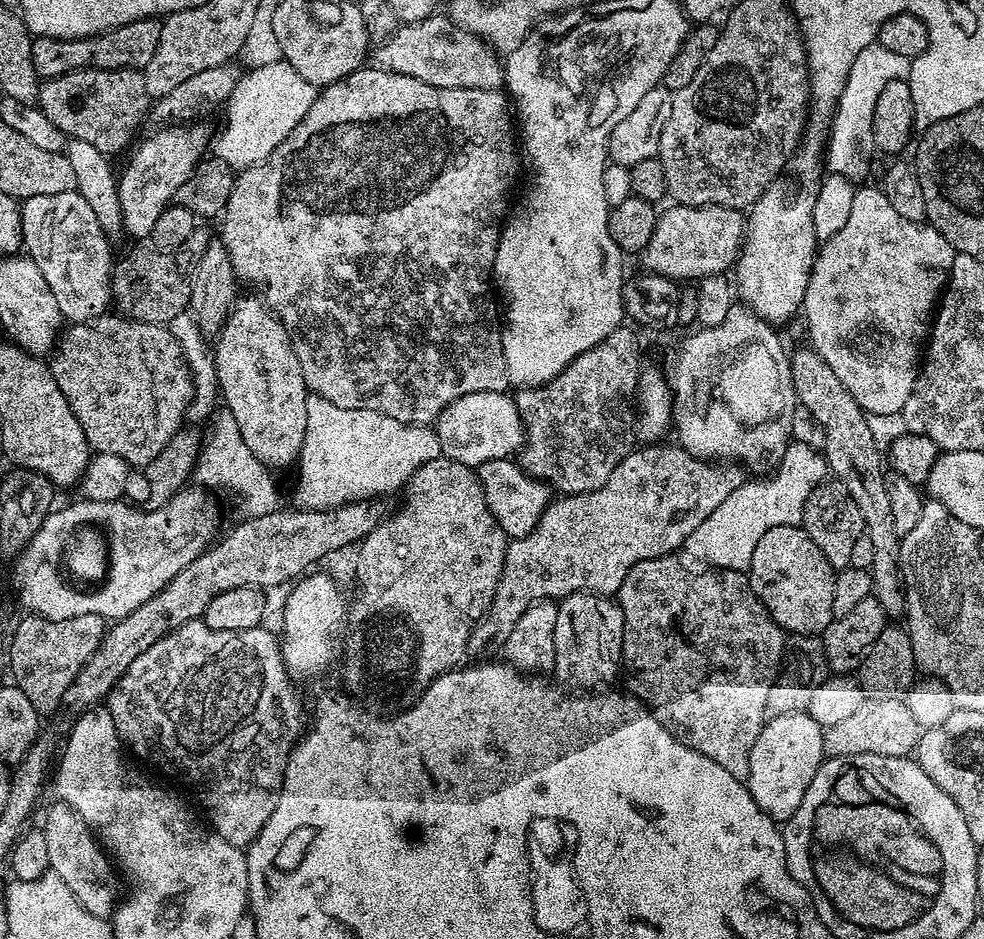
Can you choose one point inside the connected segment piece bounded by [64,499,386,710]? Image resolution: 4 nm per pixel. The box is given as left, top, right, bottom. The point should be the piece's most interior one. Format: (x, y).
(264, 551)

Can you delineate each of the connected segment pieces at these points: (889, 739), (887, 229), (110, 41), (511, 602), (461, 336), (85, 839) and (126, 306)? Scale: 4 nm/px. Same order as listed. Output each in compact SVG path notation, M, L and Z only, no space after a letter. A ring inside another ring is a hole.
M872 694L858 706L855 714L824 729L824 755L846 758L854 754L882 754L886 758L911 757L916 751L916 743L920 741L921 729L912 717L910 706L906 706L903 698L896 694Z
M863 187L856 189L846 226L823 241L815 253L816 260L811 261L812 273L806 286L802 316L808 319L811 347L834 370L842 386L850 390L854 402L873 417L892 416L895 412L903 413L906 398L914 390L938 297L947 285L957 251L931 224L902 218L879 187Z
M151 16L138 22L130 22L126 26L118 26L109 32L86 38L50 38L37 36L30 46L30 58L34 58L34 70L41 81L58 78L62 74L77 72L83 68L98 70L122 70L135 68L142 70L154 58L154 50L158 50L158 40L162 38L162 23Z
M652 442L647 446L640 447L637 447L626 458L622 458L622 462L618 462L618 466L614 466L614 474L610 474L610 478L601 488L583 492L582 494L574 494L573 496L561 495L559 497L560 500L553 499L549 503L548 509L542 514L538 526L534 526L534 530L530 530L530 534L526 534L517 540L509 539L508 549L506 550L506 562L502 570L502 578L498 582L498 590L494 594L494 602L488 607L487 612L483 613L479 623L472 629L471 643L473 645L503 645L504 640L510 638L510 634L515 630L518 618L522 618L522 614L526 614L526 610L531 604L538 604L544 601L559 602L565 596L575 592L593 592L596 596L615 597L620 591L626 574L630 574L630 570L634 566L638 566L638 562L646 562L659 556L672 556L675 553L675 548L677 550L683 549L686 538L690 538L690 534L694 534L694 530L698 530L698 526L702 526L702 522L706 522L706 518L710 518L710 514L714 514L714 510L718 510L718 506L722 506L722 502L726 502L727 496L734 494L734 490L738 490L738 486L742 486L746 479L745 469L741 465L735 462L699 460L690 455L686 449L672 442Z
M365 66L365 67L362 67L362 68L359 68L359 70L357 70L357 72L352 72L352 73L350 73L350 75L349 75L349 76L347 76L347 77L346 77L346 78L342 78L342 79L341 79L341 80L339 80L339 81L338 81L338 82L334 82L334 83L333 83L333 84L329 84L329 85L327 85L327 86L324 86L324 87L321 87L321 88L320 88L320 89L319 89L319 92L318 92L318 95L317 95L317 98L316 98L316 101L315 101L315 102L314 102L314 106L310 106L310 110L309 110L309 111L308 111L308 113L307 113L307 114L306 114L306 118L302 118L302 122L298 122L298 126L294 126L294 130L293 130L293 131L292 131L292 133L291 133L291 134L290 134L290 135L288 135L288 136L287 136L287 137L286 137L286 138L285 138L285 139L284 139L284 140L283 140L283 141L282 141L282 143L280 143L280 145L279 145L279 146L278 146L278 147L276 147L276 148L275 148L275 150L273 150L273 152L271 152L271 153L270 153L270 155L268 155L268 157L267 157L267 158L265 158L265 160L264 160L264 161L263 161L263 162L262 162L262 163L261 163L261 164L255 164L255 165L254 165L254 166L252 166L252 167L250 167L250 168L247 168L247 169L246 169L246 170L245 170L245 172L241 172L241 173L239 173L239 175L237 175L237 176L236 176L236 181L235 181L235 182L234 182L234 186L233 186L233 187L232 187L232 189L231 189L231 190L230 190L230 198L229 198L229 199L228 199L228 201L227 201L227 202L226 202L226 206L225 206L225 207L224 207L224 211L223 211L223 213L222 213L222 221L223 221L223 220L224 220L224 225L222 225L222 226L221 226L221 228L220 228L220 232L218 232L218 238L219 238L219 240L220 240L220 241L221 241L221 242L223 242L223 244L224 244L224 245L225 245L225 246L226 246L226 254L230 254L230 266L234 266L234 270L235 270L235 271L236 271L236 278L237 278L237 281L240 281L240 282L243 282L243 283L244 283L244 280L245 280L245 282L246 282L246 283L248 283L248 284L253 284L253 286L254 286L254 287L256 287L256 288L257 288L257 289L256 289L256 288L253 288L253 289L255 289L255 291L256 291L256 292L257 292L257 293L259 293L259 295L260 295L260 296L261 296L261 297L262 297L262 299L263 299L263 301L264 301L264 303L265 303L265 304L267 304L267 305L268 305L268 307L269 307L269 308L271 308L271 309L272 309L272 311L273 311L273 312L275 312L275 313L276 313L276 317L277 317L277 318L278 318L278 319L279 319L279 320L280 320L280 321L281 321L281 322L283 322L283 323L284 323L284 328L285 328L285 329L286 329L286 330L287 330L287 331L288 331L288 334L289 334L289 336L291 336L291 338L292 338L292 342L293 342L293 345L294 345L294 347L295 347L295 350L296 350L296 353L297 353L297 354L298 354L298 362L299 362L299 363L300 363L300 365L301 365L301 366L302 366L302 378L303 378L303 379L304 379L304 381L305 381L305 382L306 382L306 386L307 386L307 387L308 387L308 390L309 390L309 393L311 393L311 395L313 395L313 396L321 396L321 397L322 397L322 398L326 398L326 402L334 402L334 406L342 406L342 407L343 407L343 408L345 408L345 409L346 409L346 410L374 410L374 411L375 411L375 412L377 412L377 413L378 413L378 414L386 414L386 418L394 418L394 419L395 419L395 420L397 420L397 421L398 421L398 422L402 422L402 423L403 423L403 424L419 424L419 425L421 425L421 426L432 426L432 425L435 425L435 422L436 422L436 420L437 420L437 419L438 419L438 417L439 417L439 416L440 416L440 415L441 415L441 414L442 414L442 410L446 410L446 406L450 406L450 402L454 402L454 401L455 401L455 400L457 400L457 399L458 399L458 398L462 398L462 397L463 397L463 396L465 396L465 395L466 395L466 394L478 394L478 393L479 393L479 392L503 392L503 391L505 391L505 389L507 389L507 388L508 388L508 387L509 387L509 383L508 383L508 375L507 375L507 374L506 374L506 358L505 358L505 357L504 357L504 351L503 351L503 350L502 350L502 338L501 338L501 337L500 337L500 333L501 333L501 331L502 331L502 320L501 320L501 317L500 317L500 316L499 316L499 315L498 315L498 300L497 300L497 297L496 297L496 296L495 296L495 295L494 295L494 277L493 277L493 275L492 275L492 267L493 267L493 266L494 266L494 258L495 258L495 257L496 257L496 251L497 251L497 250L498 250L498 242L499 242L499 241L500 241L500 230L501 230L501 227L502 227L502 225L503 225L503 224L504 224L504 223L505 223L505 220L506 220L506 217L507 217L507 216L508 216L508 215L509 215L509 212L508 212L508 199L510 199L510 198L511 198L511 196L512 196L512 187L514 187L514 186L515 186L515 184L516 184L516 175L518 175L518 174L519 174L519 172L520 172L520 164L521 164L521 168L522 168L522 160L521 160L521 157L520 157L520 156L519 156L519 155L518 155L518 140L517 140L517 137L516 137L516 136L515 136L515 135L514 135L514 116L513 116L513 113L512 113L512 112L511 112L511 111L510 111L510 100L509 100L509 97L508 97L508 96L507 96L507 95L505 95L505 93L504 93L504 92L503 92L503 91L500 91L500 90L478 90L478 89L477 89L477 88L439 88L439 87L438 87L438 86L426 86L426 82L418 82L418 78L410 78L410 77L409 77L409 76L407 76L407 75L406 75L406 74L394 74L394 73L393 73L393 72L387 72L387 70L385 70L385 69L384 69L384 68L378 68L378 67L375 67L375 66Z
M53 803L48 817L44 820L42 831L46 838L46 847L50 854L50 870L70 886L70 894L78 898L78 902L90 914L108 920L116 911L118 895L116 896L116 880L112 877L112 864L106 853L100 849L98 841L92 837L93 829L73 808L67 808L62 803Z
M198 226L182 246L178 246L173 252L161 252L159 250L147 250L148 252L132 252L115 261L112 270L112 304L115 311L125 320L137 320L147 324L162 324L168 326L172 319L189 311L188 303L192 293L192 275L198 266L198 258L206 254L206 246L210 239L210 233L204 226Z

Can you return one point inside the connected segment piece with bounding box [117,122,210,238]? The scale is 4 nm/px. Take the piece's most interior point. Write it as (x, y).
(162, 162)

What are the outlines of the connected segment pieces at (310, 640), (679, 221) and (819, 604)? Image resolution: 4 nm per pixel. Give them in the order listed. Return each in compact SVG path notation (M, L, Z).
M313 571L291 585L292 593L284 600L284 636L279 637L280 653L293 681L303 676L320 676L332 663L337 663L342 648L338 641L346 627L349 597L344 597L340 584L324 572Z
M673 203L671 207L657 215L654 234L639 253L638 260L644 263L643 271L677 282L699 282L705 276L727 273L744 247L745 213L738 208L717 204L695 208L689 204Z
M787 524L766 530L766 534L758 538L758 546L754 546L754 558L750 558L746 575L762 606L766 606L774 622L778 622L785 633L820 636L837 615L837 573L803 527Z

